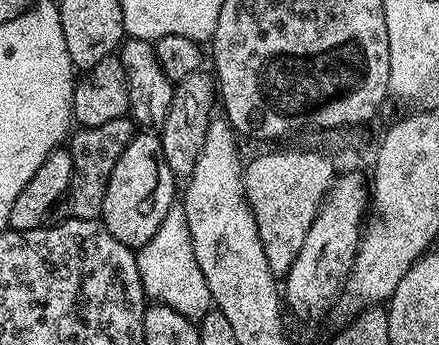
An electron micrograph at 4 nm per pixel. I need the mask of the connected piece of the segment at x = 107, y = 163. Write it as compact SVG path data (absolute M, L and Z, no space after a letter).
M130 118L105 121L105 125L96 127L79 127L76 135L70 136L69 150L73 157L73 177L67 191L55 204L53 215L56 220L94 219L98 220L103 213L103 192L107 190L107 179L117 165L121 153L131 144L137 134L137 127Z

